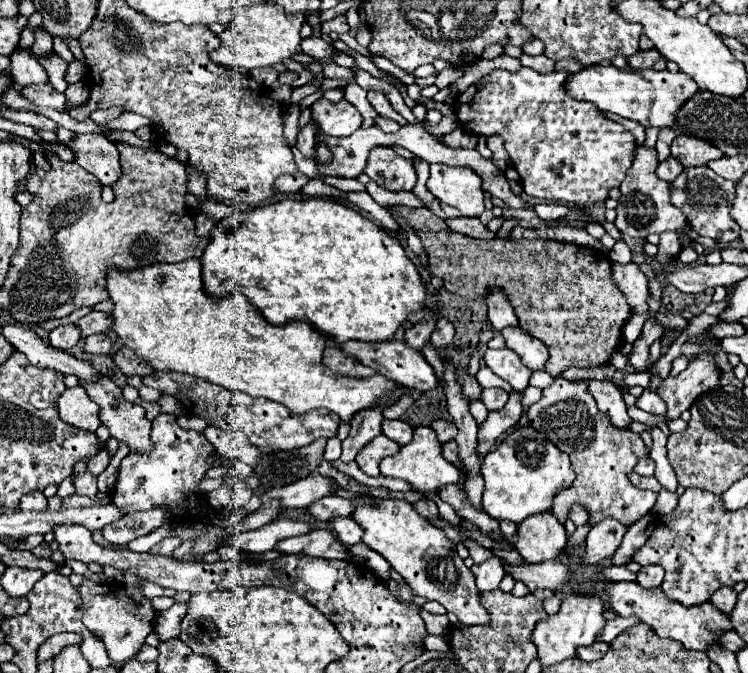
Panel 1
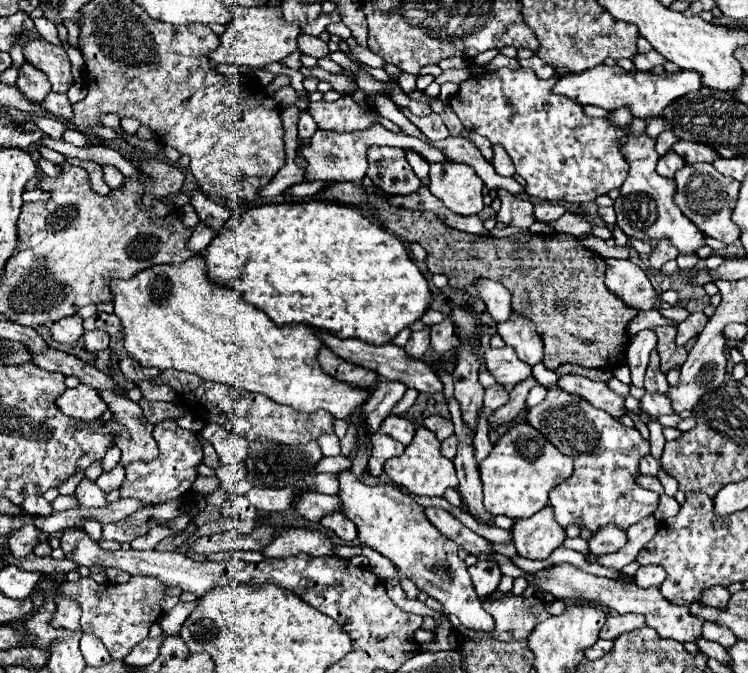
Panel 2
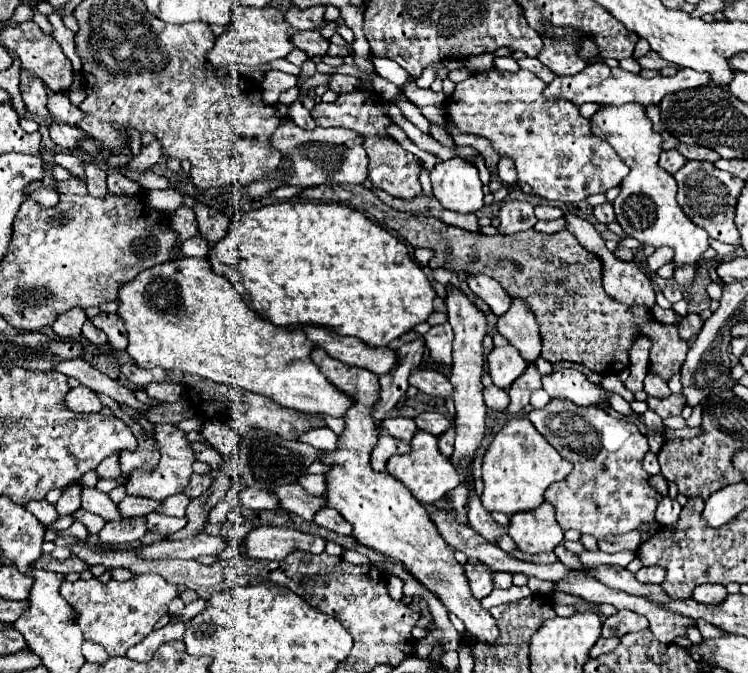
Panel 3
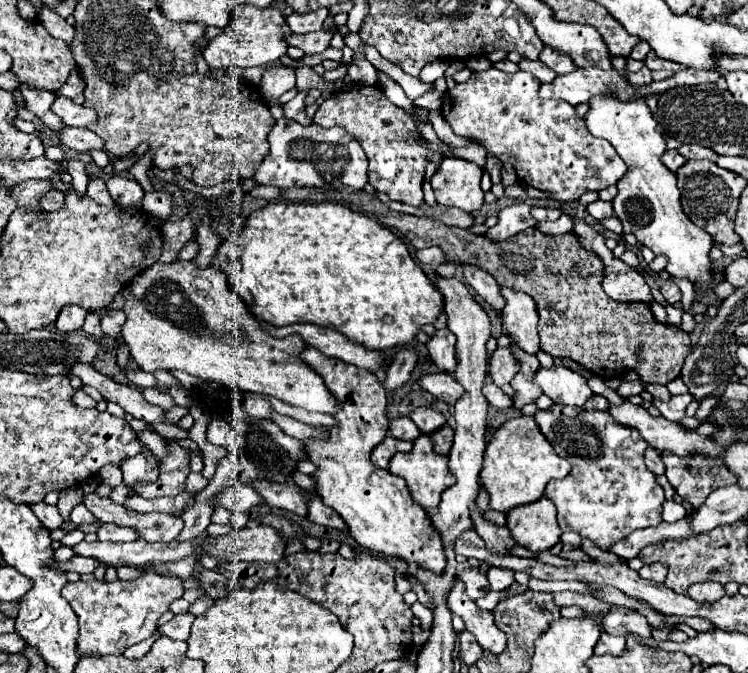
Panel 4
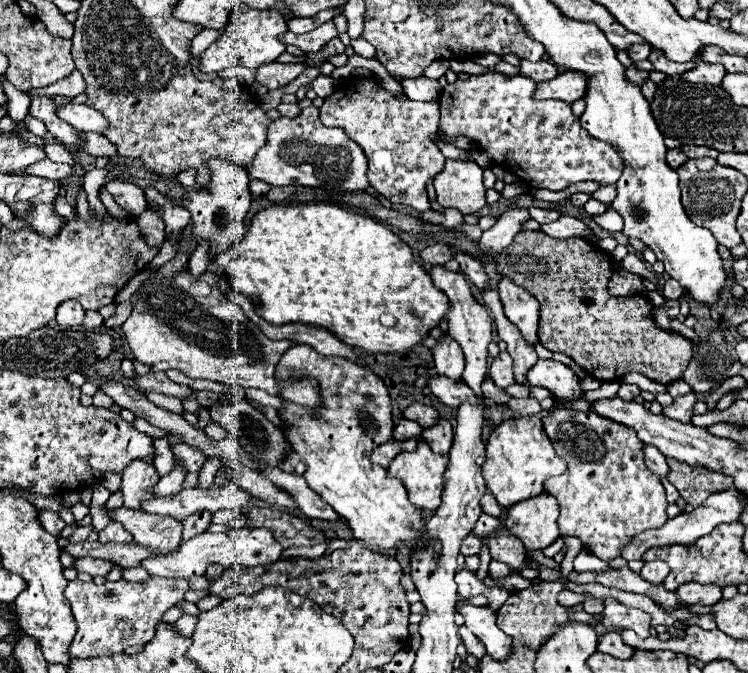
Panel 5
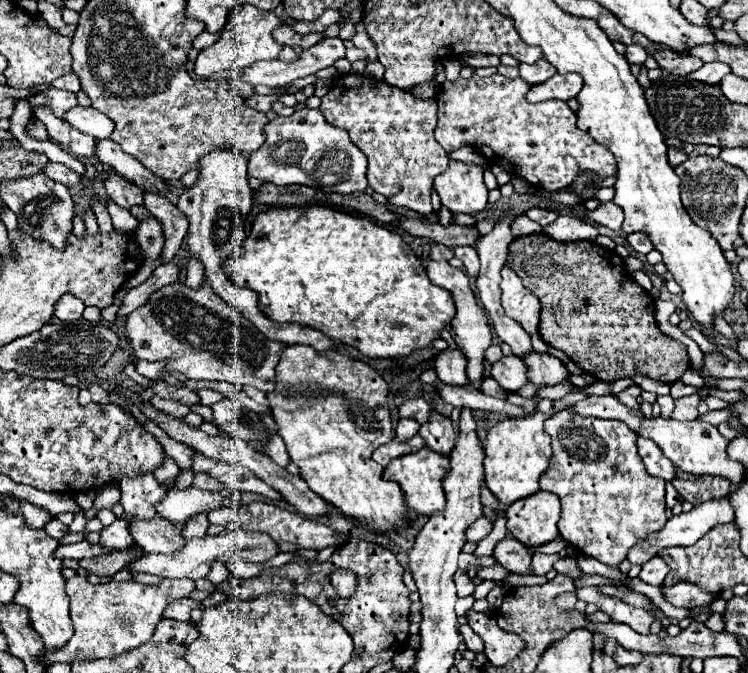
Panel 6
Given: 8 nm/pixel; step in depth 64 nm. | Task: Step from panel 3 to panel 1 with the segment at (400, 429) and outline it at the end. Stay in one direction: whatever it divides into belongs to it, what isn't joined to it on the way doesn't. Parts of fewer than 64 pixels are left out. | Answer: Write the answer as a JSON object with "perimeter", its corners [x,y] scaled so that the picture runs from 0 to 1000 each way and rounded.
{"perimeter":[[[513,624],[513,627],[511,627],[511,645],[519,648],[521,654],[532,657],[535,663],[540,663],[540,660],[545,660],[545,657],[551,654],[553,639],[551,639],[551,633],[548,633],[545,627],[540,627],[540,624]]]}

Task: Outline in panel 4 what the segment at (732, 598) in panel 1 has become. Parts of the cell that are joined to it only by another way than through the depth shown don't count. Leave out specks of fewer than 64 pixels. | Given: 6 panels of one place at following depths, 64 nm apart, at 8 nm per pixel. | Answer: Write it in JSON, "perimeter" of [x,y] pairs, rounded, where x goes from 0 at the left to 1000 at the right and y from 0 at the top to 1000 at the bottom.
{"perimeter":[[[939,865],[939,868],[925,868],[925,874],[920,874],[917,883],[920,883],[925,892],[936,895],[936,897],[949,897],[949,895],[963,892],[971,880],[968,880],[968,871],[965,871],[965,868]]]}

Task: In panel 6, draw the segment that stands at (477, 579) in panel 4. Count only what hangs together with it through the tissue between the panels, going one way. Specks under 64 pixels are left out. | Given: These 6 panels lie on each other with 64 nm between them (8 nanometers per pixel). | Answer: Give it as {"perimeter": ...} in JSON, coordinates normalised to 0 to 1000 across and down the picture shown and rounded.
{"perimeter":[[[610,847],[607,865],[610,865],[610,874],[612,874],[612,889],[623,889],[623,886],[628,886],[628,883],[634,880],[634,868],[631,868],[631,862],[623,856],[623,850]]]}

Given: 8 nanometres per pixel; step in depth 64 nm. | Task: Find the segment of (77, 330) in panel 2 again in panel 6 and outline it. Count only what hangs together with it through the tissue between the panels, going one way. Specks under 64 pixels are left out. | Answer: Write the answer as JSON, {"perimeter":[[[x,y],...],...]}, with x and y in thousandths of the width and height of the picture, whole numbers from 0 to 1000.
{"perimeter":[[[86,437],[75,449],[72,470],[78,470],[83,478],[102,478],[110,473],[110,464],[112,464],[112,449],[96,437]]]}

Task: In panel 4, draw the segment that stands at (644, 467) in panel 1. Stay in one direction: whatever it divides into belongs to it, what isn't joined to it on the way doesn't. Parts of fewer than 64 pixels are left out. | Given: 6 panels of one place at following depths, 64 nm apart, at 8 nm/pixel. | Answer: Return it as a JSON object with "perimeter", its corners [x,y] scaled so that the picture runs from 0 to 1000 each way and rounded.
{"perimeter":[[[866,666],[866,669],[864,669],[864,692],[866,692],[866,698],[874,701],[877,707],[888,704],[888,695],[890,695],[888,686],[885,686],[882,672],[877,672],[874,666]]]}

